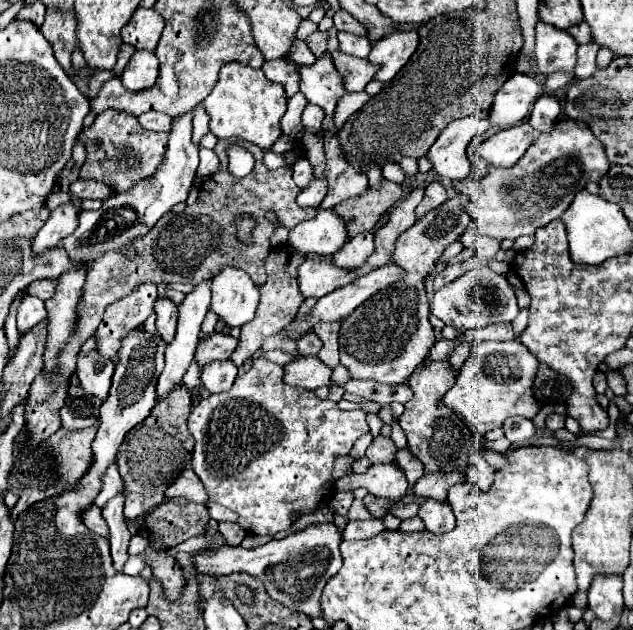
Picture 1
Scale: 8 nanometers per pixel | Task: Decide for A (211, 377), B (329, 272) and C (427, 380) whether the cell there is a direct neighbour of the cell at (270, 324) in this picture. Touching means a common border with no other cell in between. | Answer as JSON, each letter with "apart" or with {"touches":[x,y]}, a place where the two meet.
{"A":{"touches":[234,363]},"B":{"touches":[297,282]},"C":"apart"}

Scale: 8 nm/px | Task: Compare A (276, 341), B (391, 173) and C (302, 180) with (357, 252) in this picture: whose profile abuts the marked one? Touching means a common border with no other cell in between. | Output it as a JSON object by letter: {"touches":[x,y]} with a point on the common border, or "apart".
{"A":"apart","B":"apart","C":"apart"}

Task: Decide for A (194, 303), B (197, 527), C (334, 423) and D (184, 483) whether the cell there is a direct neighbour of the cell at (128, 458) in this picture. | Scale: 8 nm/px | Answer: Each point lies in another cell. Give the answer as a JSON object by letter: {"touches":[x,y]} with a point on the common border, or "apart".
{"A":{"touches":[170,392]},"B":{"touches":[155,508]},"C":{"touches":[191,434]},"D":{"touches":[173,481]}}

